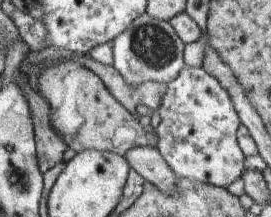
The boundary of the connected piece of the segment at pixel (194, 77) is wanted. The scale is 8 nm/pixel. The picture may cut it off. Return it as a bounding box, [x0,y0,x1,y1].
[155,66,245,188]

